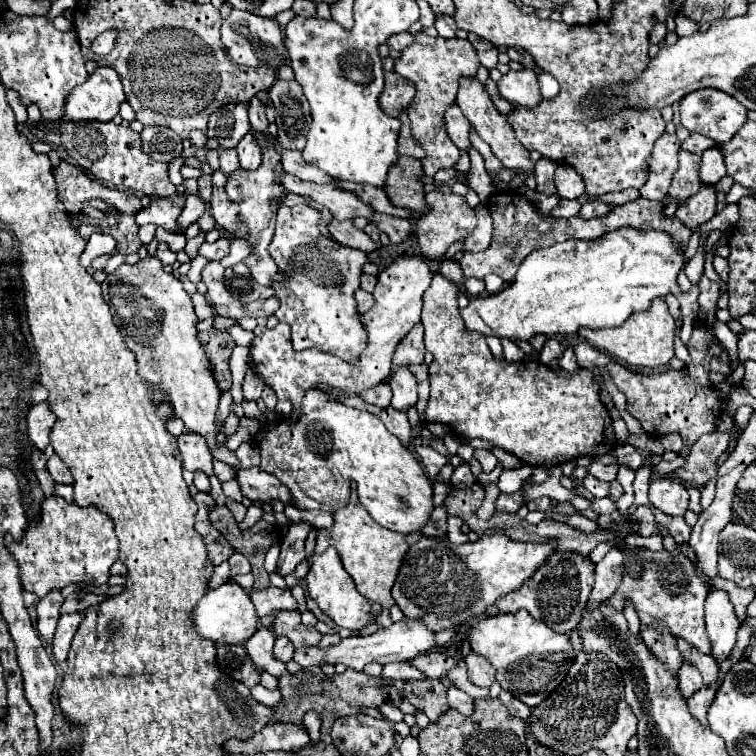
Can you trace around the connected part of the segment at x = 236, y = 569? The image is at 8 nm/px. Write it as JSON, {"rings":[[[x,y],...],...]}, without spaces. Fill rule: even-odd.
{"rings":[[[234,553],[234,555],[228,559],[228,563],[230,563],[230,573],[232,573],[232,579],[234,579],[236,575],[250,573],[250,563],[248,563],[248,559],[246,559],[242,553]]]}

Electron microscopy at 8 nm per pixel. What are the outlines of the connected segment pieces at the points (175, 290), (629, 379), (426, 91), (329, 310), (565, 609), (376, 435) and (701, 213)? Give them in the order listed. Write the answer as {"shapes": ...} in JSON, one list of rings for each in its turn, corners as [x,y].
{"shapes":[[[[148,255],[136,265],[122,263],[114,273],[108,273],[102,283],[102,293],[112,309],[114,323],[118,323],[128,347],[136,353],[138,373],[148,383],[162,387],[162,397],[168,395],[172,401],[174,417],[180,417],[188,431],[206,437],[214,459],[238,465],[238,459],[230,449],[216,447],[218,431],[214,415],[220,391],[204,349],[196,339],[198,317],[182,281],[172,273],[162,271],[162,263],[158,263],[156,255]]],[[[700,321],[694,325],[692,341],[688,343],[690,357],[692,357],[692,365],[686,365],[680,371],[674,371],[672,369],[672,371],[656,373],[656,375],[640,375],[640,373],[634,373],[634,371],[618,365],[618,363],[610,363],[606,367],[608,373],[610,373],[610,377],[612,377],[612,381],[614,381],[614,385],[626,395],[626,411],[630,415],[634,415],[642,423],[642,427],[644,427],[644,431],[648,435],[654,435],[656,433],[660,437],[660,435],[666,435],[666,433],[676,431],[676,433],[682,435],[682,439],[684,439],[686,445],[692,445],[694,441],[698,441],[698,437],[702,433],[706,433],[706,431],[710,433],[710,431],[716,429],[716,421],[718,421],[718,417],[722,413],[722,399],[718,397],[718,389],[710,381],[710,373],[722,373],[724,377],[728,377],[728,375],[732,375],[734,367],[730,365],[730,355],[728,355],[728,349],[724,345],[720,345],[720,353],[718,355],[712,355],[710,353],[710,339],[706,337],[706,331],[708,329]]],[[[422,31],[416,33],[416,41],[412,47],[402,51],[402,57],[396,59],[394,71],[404,79],[410,79],[416,87],[416,97],[408,107],[408,117],[412,121],[412,135],[426,151],[422,159],[422,169],[426,175],[434,175],[438,169],[453,167],[460,158],[460,150],[446,135],[444,113],[446,107],[456,103],[456,91],[460,87],[462,77],[476,77],[480,67],[476,49],[468,39],[442,39],[442,37],[428,37]]],[[[310,205],[278,209],[276,233],[268,253],[284,279],[272,283],[274,295],[280,299],[280,307],[274,315],[278,321],[290,325],[296,351],[314,347],[348,363],[358,363],[366,349],[366,329],[362,329],[354,291],[360,285],[362,267],[368,261],[368,255],[358,249],[342,249],[338,241],[322,235],[320,217],[320,211]]],[[[556,551],[544,567],[540,567],[518,591],[512,591],[504,599],[498,599],[496,607],[500,613],[516,613],[520,609],[526,609],[532,617],[542,617],[542,621],[558,633],[570,633],[578,619],[582,619],[582,611],[586,607],[586,601],[590,597],[590,591],[594,587],[594,567],[592,563],[570,551]]],[[[310,389],[304,395],[298,415],[280,417],[272,425],[262,425],[254,435],[254,443],[258,445],[262,457],[260,469],[276,475],[290,489],[298,509],[322,509],[330,513],[342,509],[350,497],[350,481],[356,481],[358,499],[370,517],[390,531],[402,535],[420,533],[422,525],[430,517],[430,511],[434,509],[432,483],[414,453],[410,453],[394,435],[390,435],[376,415],[346,407],[340,401],[330,399],[324,391]]],[[[702,185],[696,195],[686,199],[686,203],[682,203],[676,209],[674,217],[680,219],[682,223],[686,223],[686,227],[690,227],[694,231],[696,227],[700,227],[702,223],[706,223],[708,219],[714,217],[714,207],[716,207],[714,187]]]]}

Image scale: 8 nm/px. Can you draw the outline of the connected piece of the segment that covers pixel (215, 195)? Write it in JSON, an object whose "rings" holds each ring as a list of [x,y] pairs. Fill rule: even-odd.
{"rings":[[[218,169],[212,171],[212,199],[210,199],[210,213],[220,227],[226,231],[238,231],[246,235],[246,227],[238,221],[238,207],[226,195],[226,175]]]}

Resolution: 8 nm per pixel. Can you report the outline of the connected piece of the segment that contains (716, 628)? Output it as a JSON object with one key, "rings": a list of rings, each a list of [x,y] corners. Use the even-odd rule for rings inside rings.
{"rings":[[[712,589],[706,597],[706,635],[712,643],[712,657],[722,663],[732,655],[736,633],[742,623],[734,615],[734,607],[724,591]]]}

